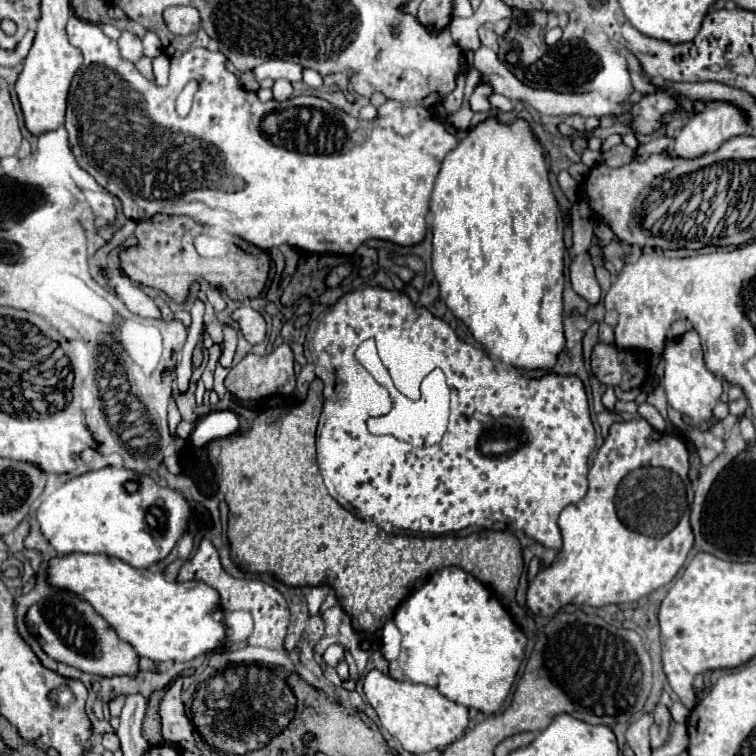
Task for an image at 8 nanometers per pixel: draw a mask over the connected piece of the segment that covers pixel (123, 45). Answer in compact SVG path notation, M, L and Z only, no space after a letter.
M122 32L122 36L118 38L118 48L120 56L128 62L138 62L142 58L142 42L132 32Z

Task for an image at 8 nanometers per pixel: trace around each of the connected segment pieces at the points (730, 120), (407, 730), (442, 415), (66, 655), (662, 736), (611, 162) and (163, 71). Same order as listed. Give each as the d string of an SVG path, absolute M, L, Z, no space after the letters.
M718 104L712 110L702 110L690 116L674 140L672 156L700 158L716 152L722 142L748 132L748 120L736 106Z
M370 670L364 678L364 694L376 710L382 726L402 744L410 754L422 754L460 740L468 726L468 708L444 698L436 688L424 684L398 682L380 670Z
M364 288L364 290L348 292L342 298L338 298L328 308L326 316L320 320L318 330L314 334L312 346L314 346L314 354L316 354L316 376L324 382L324 408L322 408L318 430L316 430L318 468L320 468L322 478L334 486L336 494L342 500L346 500L360 514L362 520L390 522L392 526L402 528L402 530L434 536L460 532L460 530L464 530L464 528L468 528L472 524L478 524L482 528L499 528L500 531L508 529L508 531L516 532L516 530L522 530L528 538L534 538L536 542L544 544L546 548L560 550L562 536L560 536L560 528L556 524L558 522L558 514L568 504L578 502L578 500L582 500L586 496L586 492L588 492L588 480L586 480L586 476L588 476L588 456L592 454L592 450L596 446L596 434L594 434L594 426L592 426L592 420L590 420L586 390L584 390L584 384L580 382L578 376L546 374L542 378L524 378L524 376L514 374L514 372L496 372L492 360L486 356L484 350L476 348L476 346L470 346L466 342L460 342L456 332L448 326L448 323L441 318L432 316L426 308L416 308L402 290L386 290L386 288Z
M58 590L52 594L52 598L40 600L40 604L34 604L28 614L26 622L30 632L36 636L42 646L42 650L56 658L58 662L64 662L68 666L74 666L82 672L112 678L112 676L138 676L138 652L124 640L118 638L118 634L110 628L110 624L92 608L90 602L82 600L74 592Z
M658 704L656 710L654 710L654 724L650 728L650 738L652 738L650 746L652 746L652 750L660 748L666 742L668 732L670 732L670 710L666 706Z
M618 144L618 146L614 146L612 150L608 150L608 152L602 154L602 162L604 162L606 166L610 166L610 168L620 168L620 166L632 162L634 156L636 156L636 154L634 154L632 148L628 148L628 146L624 146L624 144Z
M160 54L154 62L154 76L156 76L156 84L158 86L166 86L168 84L168 70L170 70L170 58L166 54Z

